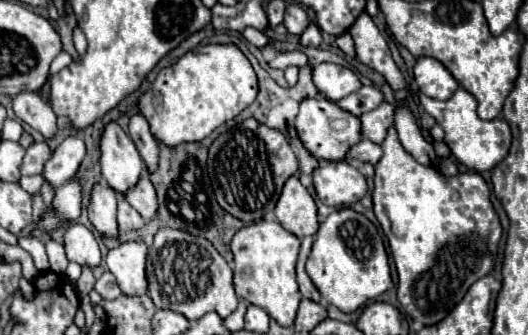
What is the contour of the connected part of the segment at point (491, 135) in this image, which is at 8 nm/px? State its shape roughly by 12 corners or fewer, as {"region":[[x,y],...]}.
{"region":[[465,89],[437,101],[419,93],[451,153],[477,173],[509,151],[509,123],[477,117]]}

